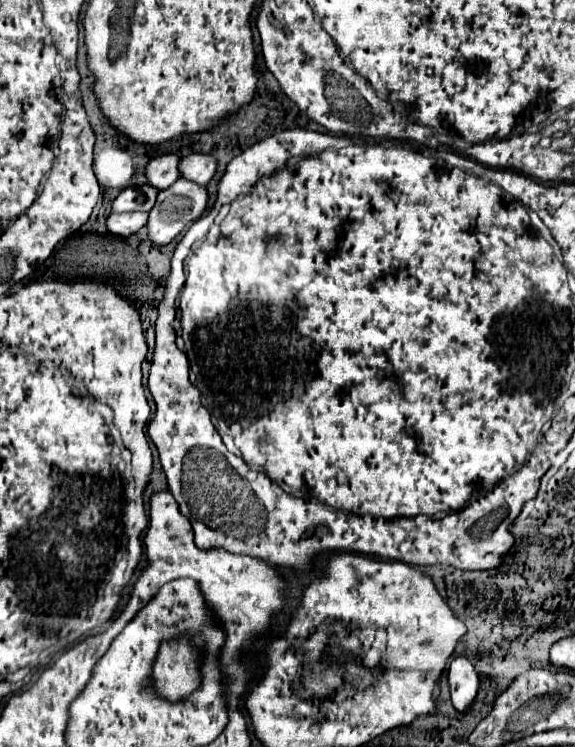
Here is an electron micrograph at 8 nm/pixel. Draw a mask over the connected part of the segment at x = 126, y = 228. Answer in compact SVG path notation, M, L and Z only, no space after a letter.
M112 212L110 218L106 220L106 226L112 234L118 236L132 236L136 234L140 228L144 228L148 224L148 214L146 212Z

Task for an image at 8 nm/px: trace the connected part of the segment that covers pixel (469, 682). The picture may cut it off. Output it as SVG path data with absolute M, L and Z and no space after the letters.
M454 656L448 666L448 682L452 704L456 710L466 712L478 692L478 672L466 656Z

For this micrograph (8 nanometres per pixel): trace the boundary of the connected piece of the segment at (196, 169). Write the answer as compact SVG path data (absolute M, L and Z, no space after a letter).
M190 154L182 158L182 176L206 186L216 174L216 160L208 154Z

